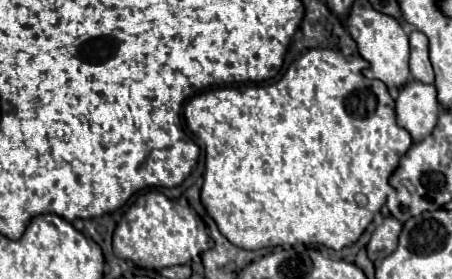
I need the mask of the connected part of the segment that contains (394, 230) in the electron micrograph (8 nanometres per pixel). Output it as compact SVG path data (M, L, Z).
M386 217L382 225L376 227L376 231L372 233L370 243L366 245L368 257L378 263L380 259L384 259L388 253L392 253L398 245L398 235L400 235L402 223L396 221L394 217Z

